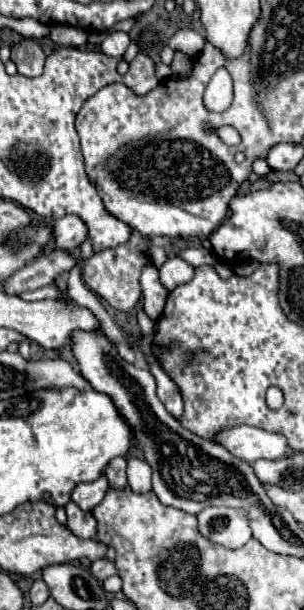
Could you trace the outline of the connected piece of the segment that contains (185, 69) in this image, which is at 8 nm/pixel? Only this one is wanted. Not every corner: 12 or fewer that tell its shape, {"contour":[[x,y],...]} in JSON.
{"contour":[[181,51],[175,53],[171,69],[173,79],[191,73],[193,59]]}

